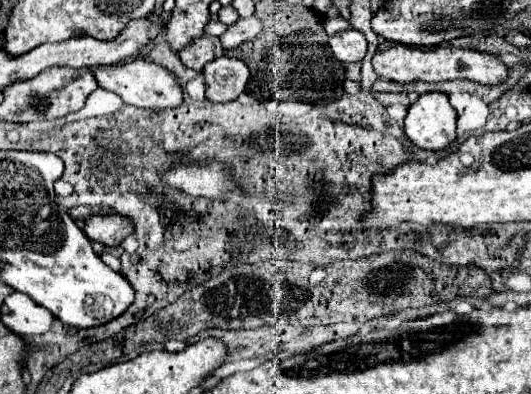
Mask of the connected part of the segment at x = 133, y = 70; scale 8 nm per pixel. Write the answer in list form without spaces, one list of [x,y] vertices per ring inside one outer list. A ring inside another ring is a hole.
[[[133,60],[131,64],[111,64],[111,66],[91,66],[91,72],[101,88],[115,92],[123,98],[125,104],[137,106],[137,108],[151,108],[151,110],[163,110],[163,108],[177,108],[183,102],[183,92],[173,74],[159,66],[149,64],[147,60]]]

